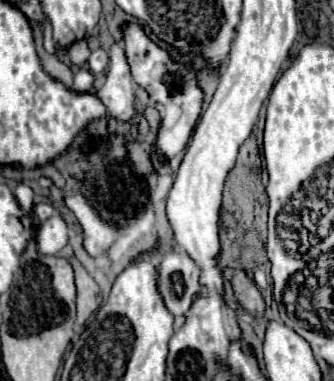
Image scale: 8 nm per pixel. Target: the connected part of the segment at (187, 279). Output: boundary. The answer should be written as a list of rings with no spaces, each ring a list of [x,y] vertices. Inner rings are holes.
[[[167,252],[157,264],[157,272],[157,288],[165,308],[173,316],[185,314],[193,302],[193,296],[201,290],[199,272],[193,260],[181,252]]]

